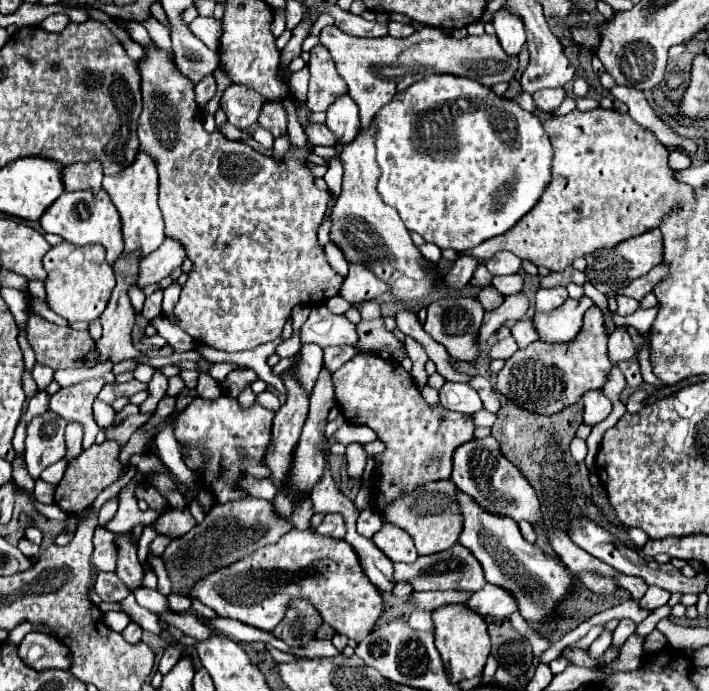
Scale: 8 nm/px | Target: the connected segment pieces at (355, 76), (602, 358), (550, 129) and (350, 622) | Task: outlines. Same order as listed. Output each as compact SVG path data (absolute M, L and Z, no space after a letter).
M325 26L319 36L321 36L321 44L331 52L337 64L337 72L347 82L351 98L355 98L361 110L363 128L371 124L373 116L387 102L391 102L391 98L397 92L405 90L413 82L419 82L421 78L427 78L429 74L455 74L477 80L483 86L495 86L499 82L513 80L515 70L519 66L519 60L507 58L497 38L489 34L465 36L457 40L453 36L445 36L435 26L425 26L423 30L413 32L413 36L405 40L397 40L391 36L361 40L355 36L347 36L335 26Z
M591 306L583 318L581 332L571 342L543 344L537 340L527 346L527 350L515 352L497 374L497 390L527 410L535 410L537 414L555 414L575 404L587 390L601 390L609 370L611 360L607 356L603 316L597 306Z
M593 108L589 112L571 110L565 116L549 118L545 132L551 138L555 156L553 156L553 180L551 186L543 192L539 206L531 214L523 216L523 222L503 234L503 238L491 238L491 242L481 242L477 248L465 250L463 254L479 258L481 262L491 260L497 252L509 250L519 254L519 258L529 260L537 266L549 270L563 270L571 266L575 258L591 254L595 250L615 246L631 236L639 236L651 228L657 228L663 220L663 214L669 214L675 206L691 202L693 188L683 186L671 178L673 170L667 166L667 148L657 140L657 136L637 124L629 114L619 114L617 110Z
M295 528L287 532L279 542L259 548L253 554L237 560L235 564L229 564L227 568L215 570L215 574L209 574L207 578L199 580L185 596L213 608L223 618L235 618L243 624L249 624L253 628L267 630L267 632L281 622L283 610L287 608L287 600L307 598L317 606L325 622L329 622L339 634L345 634L355 642L361 642L373 630L377 618L385 610L381 594L363 574L363 568L359 566L359 558L355 550L351 550L351 546L345 540L323 538L317 532L301 532Z

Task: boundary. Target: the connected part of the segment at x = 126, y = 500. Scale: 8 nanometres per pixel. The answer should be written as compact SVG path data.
M133 478L133 480L123 488L123 492L119 494L119 510L117 510L117 514L115 514L107 524L103 524L103 528L107 528L109 532L115 532L115 534L119 534L119 532L131 532L131 528L137 526L137 524L149 526L151 522L157 520L159 510L151 510L151 508L149 508L149 510L141 512L141 510L137 508L135 486L137 486L137 482L135 482L135 478Z

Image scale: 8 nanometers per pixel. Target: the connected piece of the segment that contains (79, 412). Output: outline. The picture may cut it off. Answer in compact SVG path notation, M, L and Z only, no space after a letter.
M91 378L79 384L61 388L57 394L49 396L49 408L53 412L59 412L67 422L83 422L83 428L85 428L83 450L88 449L95 442L95 436L99 432L91 414L91 406L103 386L105 386L103 378Z

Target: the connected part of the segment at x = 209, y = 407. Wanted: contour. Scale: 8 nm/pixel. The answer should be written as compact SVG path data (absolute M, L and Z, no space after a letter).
M219 396L217 400L205 400L205 398L195 398L175 420L167 420L167 422L175 422L175 438L179 444L187 444L187 446L197 446L203 454L209 456L207 464L205 464L205 472L201 476L201 482L207 484L205 488L209 488L209 492L213 492L213 496L217 498L217 502L229 502L235 498L243 498L247 496L247 492L239 490L235 486L235 482L241 478L241 474L253 474L257 478L267 478L267 466L263 466L263 454L267 450L267 442L271 440L271 420L273 420L271 410L261 408L259 404L255 404L249 410L243 410L239 406L239 402L235 398L229 396Z

